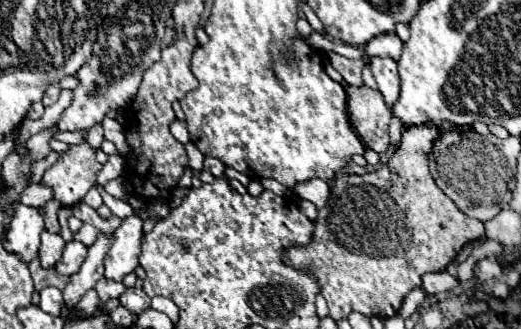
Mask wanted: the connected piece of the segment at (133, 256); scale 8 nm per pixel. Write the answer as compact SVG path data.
M133 215L123 221L123 225L113 233L113 243L105 255L105 277L111 281L123 281L139 265L143 237L143 221Z

